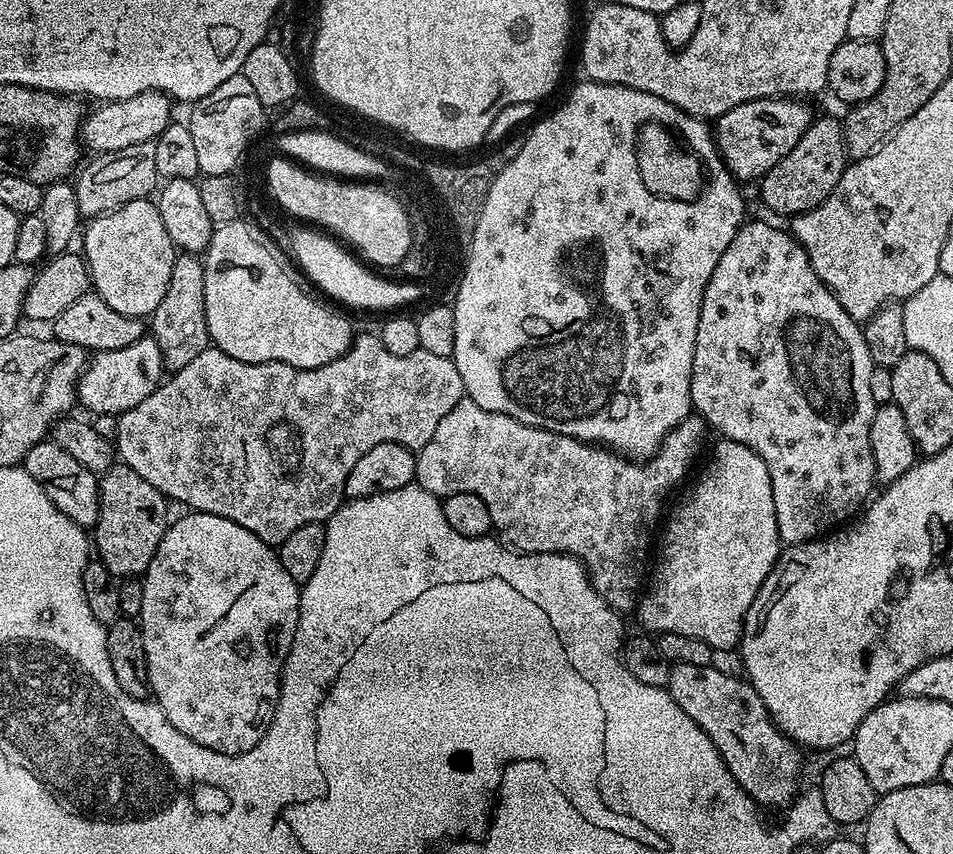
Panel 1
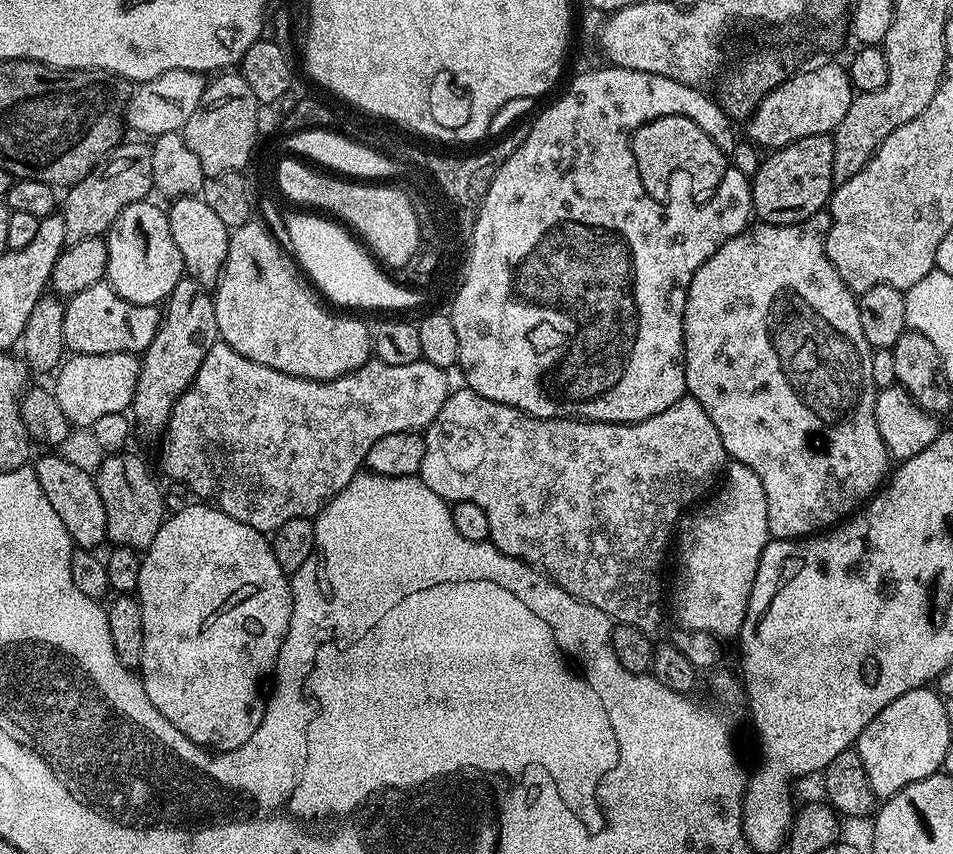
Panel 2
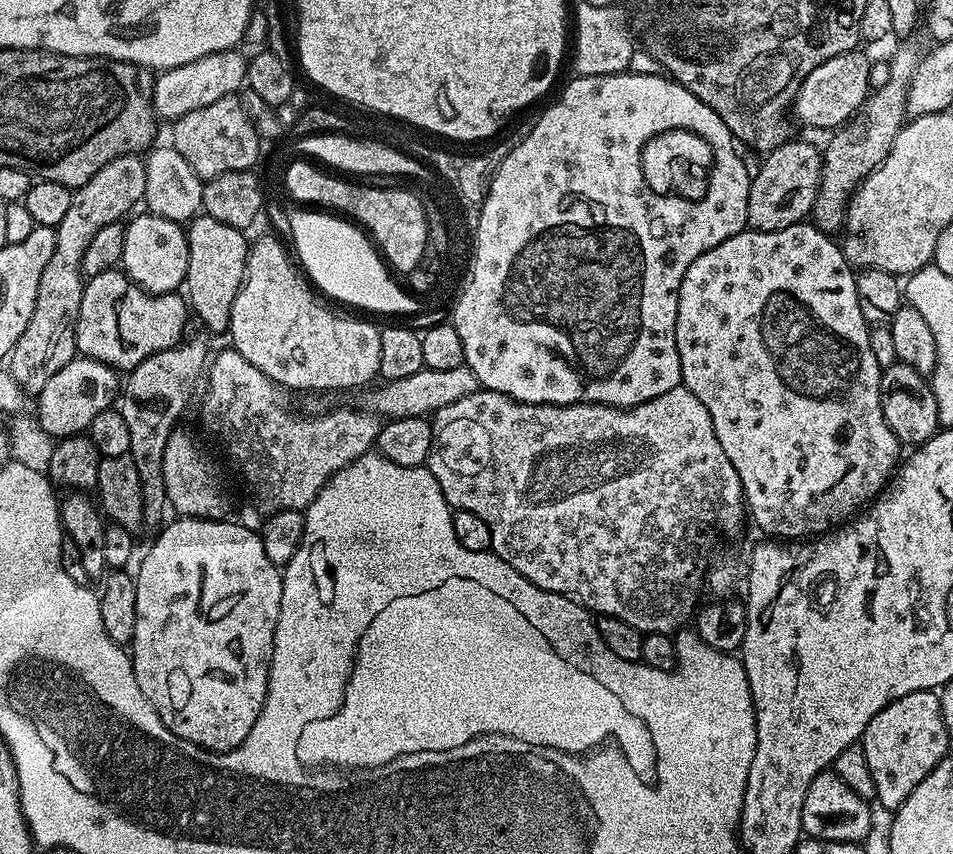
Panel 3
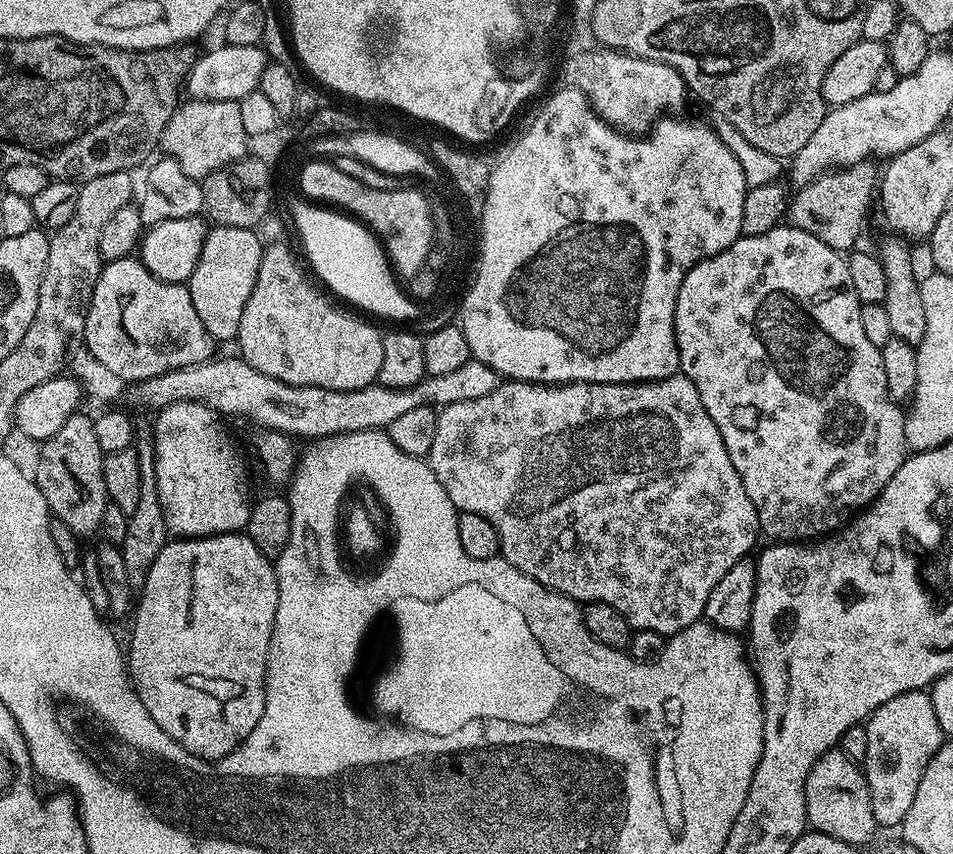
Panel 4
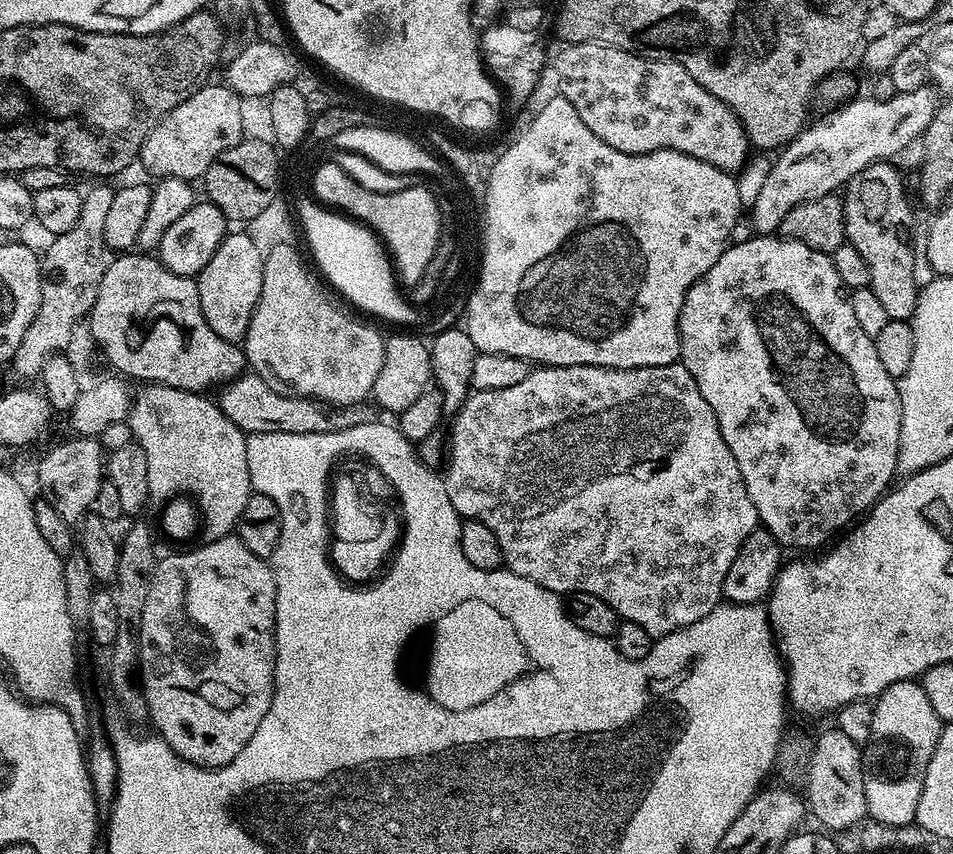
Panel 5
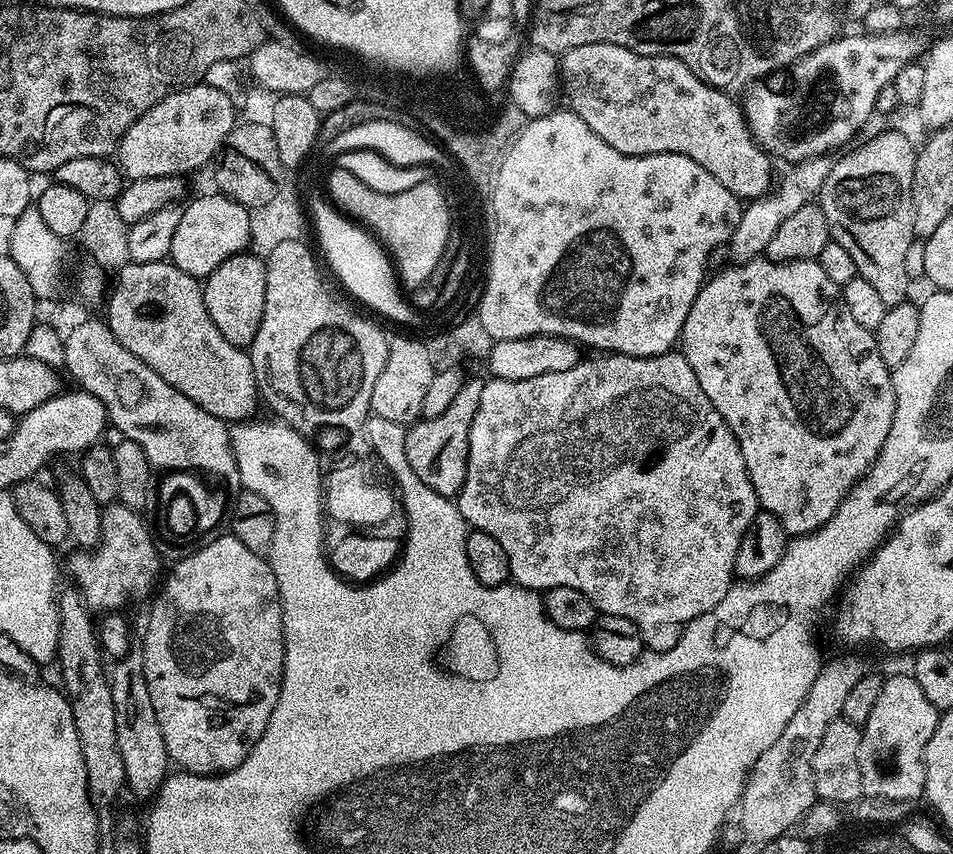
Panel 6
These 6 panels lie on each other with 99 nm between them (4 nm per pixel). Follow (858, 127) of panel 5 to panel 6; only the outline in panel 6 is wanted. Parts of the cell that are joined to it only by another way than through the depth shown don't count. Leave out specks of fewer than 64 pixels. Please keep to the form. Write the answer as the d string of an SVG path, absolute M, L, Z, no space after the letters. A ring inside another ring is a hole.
M816 156L813 160L802 160L791 165L792 168L784 177L775 181L771 192L760 196L757 200L751 201L741 211L740 221L734 230L731 240L726 245L726 252L729 252L735 263L745 264L748 260L755 260L763 257L770 246L770 238L778 231L778 226L790 214L802 210L802 206L813 203L820 195L820 187L826 182L830 174L833 161L828 156Z

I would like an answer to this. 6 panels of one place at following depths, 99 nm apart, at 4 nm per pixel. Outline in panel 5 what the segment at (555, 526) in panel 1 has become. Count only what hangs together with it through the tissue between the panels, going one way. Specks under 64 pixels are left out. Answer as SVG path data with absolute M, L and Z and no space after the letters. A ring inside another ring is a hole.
M677 362L677 363L674 363L674 364L667 364L667 365L666 365L666 366L642 366L642 367L641 367L641 368L603 368L603 367L602 367L602 366L562 366L562 367L561 367L561 368L549 368L549 367L547 367L547 366L540 366L540 367L537 367L537 368L536 368L536 369L535 369L535 370L532 370L532 371L529 371L529 374L528 374L528 376L527 376L527 377L526 377L526 378L522 378L522 382L518 382L518 383L516 383L516 384L515 384L515 385L514 385L514 386L506 386L506 390L486 390L486 391L485 391L485 392L477 392L477 391L473 391L473 392L472 392L472 393L471 393L471 395L469 395L469 397L468 397L468 399L467 399L467 400L465 400L465 401L464 401L464 405L463 405L463 406L461 406L461 408L459 408L459 410L458 410L458 411L457 411L457 412L456 412L456 413L455 413L455 414L454 414L454 415L453 415L453 416L452 416L452 417L451 417L451 420L452 420L452 437L451 437L451 436L450 436L450 435L449 435L449 436L448 436L448 437L447 437L447 440L446 440L446 465L447 465L447 464L448 464L448 469L446 469L446 470L445 470L445 469L443 469L443 472L442 472L442 475L443 475L443 477L444 477L444 485L445 485L445 486L446 486L446 494L450 494L450 502L451 502L451 503L452 503L452 505L453 505L453 506L454 506L454 510L455 510L455 511L456 511L456 513L458 513L458 514L459 514L459 516L461 516L461 518L463 518L463 519L464 519L464 520L477 520L477 521L478 521L478 522L482 522L482 523L483 523L483 524L485 524L485 525L486 525L486 526L490 526L490 530L494 530L494 538L498 538L498 546L502 546L502 554L503 554L503 555L504 555L504 564L505 564L505 565L506 565L506 567L507 567L507 569L508 569L508 571L509 571L509 572L513 572L513 573L514 573L514 574L518 574L518 575L519 575L519 576L521 576L521 577L522 577L522 578L530 578L530 582L538 582L538 586L546 586L546 590L550 590L550 591L551 591L551 592L558 592L558 593L561 593L561 594L571 594L571 593L573 593L573 592L585 592L585 593L586 593L586 594L598 594L598 598L602 598L602 602L610 602L610 606L614 606L614 610L615 610L615 611L616 611L616 613L617 613L617 614L618 614L618 615L619 615L619 616L620 616L620 618L621 618L621 621L625 621L625 620L629 620L629 621L630 621L630 622L634 622L634 623L635 623L635 624L637 624L637 625L638 625L638 626L642 626L642 630L646 630L646 634L650 634L650 635L651 635L651 636L652 636L652 637L653 637L653 638L659 638L659 637L662 637L662 636L665 636L665 635L666 635L666 634L670 634L670 633L671 633L671 632L673 632L673 631L674 631L674 630L678 630L678 629L679 629L679 628L685 628L685 627L686 627L686 626L690 626L690 622L698 622L698 618L706 618L706 614L710 614L710 613L711 613L711 612L713 612L713 611L714 611L714 610L715 610L715 609L716 609L716 606L717 606L717 604L719 604L719 603L721 603L721 600L722 600L722 582L726 582L726 574L730 574L730 565L732 565L732 563L734 563L734 558L738 558L738 550L742 550L742 542L746 542L746 538L747 538L747 537L748 537L748 536L749 536L749 534L751 534L751 533L752 533L752 531L753 531L753 530L754 530L754 529L756 529L756 527L758 527L758 525L759 525L759 524L760 524L760 519L759 519L759 518L758 518L758 514L757 514L757 513L756 513L756 511L755 511L755 510L754 510L754 502L750 502L750 494L746 494L746 482L742 482L742 474L741 474L741 473L740 473L740 471L739 471L739 470L738 470L738 462L734 462L734 454L730 454L730 446L726 446L726 438L722 438L722 430L718 430L718 418L714 418L714 410L710 410L710 402L706 402L706 398L702 398L702 390L698 390L698 382L694 382L694 378L693 378L693 377L692 377L692 375L691 375L691 374L690 374L690 370L686 370L686 366L685 366L685 365L684 365L684 363L682 363L682 362Z

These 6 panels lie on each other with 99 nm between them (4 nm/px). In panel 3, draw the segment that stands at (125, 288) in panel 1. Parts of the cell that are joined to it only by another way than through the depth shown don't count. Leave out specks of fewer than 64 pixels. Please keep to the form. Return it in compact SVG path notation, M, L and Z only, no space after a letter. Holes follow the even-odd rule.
M133 215L124 224L120 258L122 271L145 292L175 292L183 285L188 269L188 238L185 229L161 216L143 215Z

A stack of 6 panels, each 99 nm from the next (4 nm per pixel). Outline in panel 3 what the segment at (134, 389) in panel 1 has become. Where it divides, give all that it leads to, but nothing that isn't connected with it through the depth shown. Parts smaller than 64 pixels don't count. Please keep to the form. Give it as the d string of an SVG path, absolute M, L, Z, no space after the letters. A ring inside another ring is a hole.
M80 356L71 360L35 397L35 419L41 430L53 438L79 437L87 433L91 422L98 414L113 407L118 396L118 372L108 364L91 360L89 356ZM117 376L117 380L116 380Z

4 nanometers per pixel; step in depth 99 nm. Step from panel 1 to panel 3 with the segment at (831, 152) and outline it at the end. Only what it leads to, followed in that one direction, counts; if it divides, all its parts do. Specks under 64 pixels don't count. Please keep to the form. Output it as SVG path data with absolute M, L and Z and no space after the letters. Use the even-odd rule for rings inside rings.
M793 138L767 153L752 176L747 199L748 228L756 232L773 232L801 223L812 211L821 180L823 153L810 142Z

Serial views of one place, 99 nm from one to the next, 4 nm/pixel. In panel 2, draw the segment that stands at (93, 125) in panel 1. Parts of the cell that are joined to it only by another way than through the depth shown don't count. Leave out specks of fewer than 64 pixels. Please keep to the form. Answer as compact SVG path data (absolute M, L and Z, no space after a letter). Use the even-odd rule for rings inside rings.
M166 70L166 74L158 74L158 78L150 78L149 80L137 83L131 89L127 105L124 110L123 119L136 132L148 136L144 138L155 138L162 134L170 134L171 132L180 132L184 124L190 118L190 114L194 114L194 110L198 110L198 106L204 97L204 89L206 80L199 72L190 72L188 70Z

